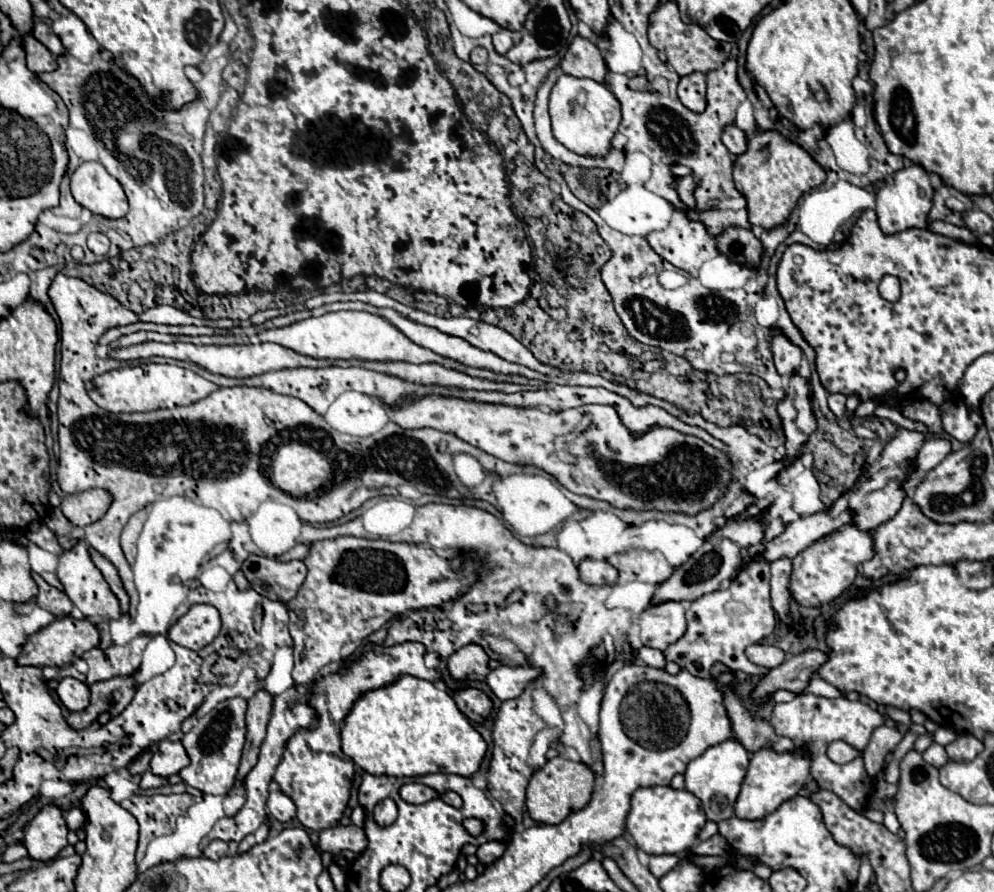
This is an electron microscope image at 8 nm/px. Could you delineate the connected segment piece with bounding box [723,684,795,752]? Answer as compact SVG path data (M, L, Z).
M735 684L731 686L731 688L725 688L723 692L725 692L725 708L727 708L727 714L729 714L729 720L731 720L731 724L733 724L733 732L735 732L735 738L749 750L749 752L755 752L755 750L759 750L759 748L763 748L763 746L771 746L773 750L777 750L777 752L791 752L791 750L795 750L795 744L789 740L789 738L783 738L783 736L777 736L775 734L775 730L773 730L773 726L769 724L769 722L765 722L765 720L755 720L755 718L751 718L749 716L749 712L745 710L745 706L741 704L741 700L733 694L733 688L735 688Z

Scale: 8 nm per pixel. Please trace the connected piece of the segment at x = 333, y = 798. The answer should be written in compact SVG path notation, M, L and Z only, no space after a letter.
M403 642L395 644L391 648L383 646L373 646L369 644L363 652L363 656L355 662L349 664L347 670L327 674L327 676L317 676L315 678L315 694L311 698L311 706L317 710L319 724L317 728L311 730L301 730L297 732L287 748L285 754L273 774L273 780L279 784L281 792L289 796L295 806L297 806L297 820L309 828L309 830L325 830L335 826L349 802L349 792L351 792L351 782L355 774L355 764L349 760L349 756L343 754L341 750L341 720L347 716L351 710L353 702L357 696L381 688L385 684L391 684L395 678L403 674L411 674L417 678L425 678L431 682L439 682L439 672L429 670L423 664L425 648L419 642Z

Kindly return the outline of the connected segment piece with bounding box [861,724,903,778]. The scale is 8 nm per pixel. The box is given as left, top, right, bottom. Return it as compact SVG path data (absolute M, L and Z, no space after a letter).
M885 724L873 732L867 748L861 752L861 756L865 760L865 770L871 778L875 778L877 774L883 772L885 756L901 742L901 738L903 738L903 734L899 730L887 728Z

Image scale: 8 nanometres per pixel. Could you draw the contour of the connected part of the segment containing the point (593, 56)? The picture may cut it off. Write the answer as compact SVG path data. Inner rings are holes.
M577 36L569 50L565 52L561 60L561 68L565 74L571 74L575 78L591 78L595 82L605 82L607 66L603 62L601 50L581 36Z

